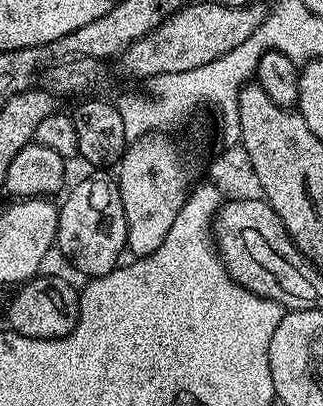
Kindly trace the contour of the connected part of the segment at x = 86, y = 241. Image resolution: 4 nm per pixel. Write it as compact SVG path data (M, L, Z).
M89 173L73 188L69 196L60 200L57 213L56 250L62 251L85 277L106 275L122 262L121 254L127 248L127 213L123 213L123 197L117 188L117 180L109 173Z

